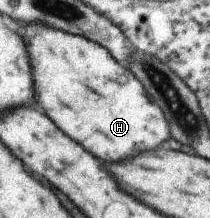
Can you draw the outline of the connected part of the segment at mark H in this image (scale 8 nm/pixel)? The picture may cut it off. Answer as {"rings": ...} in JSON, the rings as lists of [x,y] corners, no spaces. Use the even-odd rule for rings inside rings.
{"rings":[[[43,21],[21,23],[18,30],[23,44],[27,46],[27,56],[31,58],[31,84],[35,84],[35,102],[65,136],[71,136],[71,140],[83,144],[83,148],[87,148],[87,152],[91,152],[95,158],[103,162],[117,162],[141,150],[165,146],[165,142],[171,140],[170,127],[161,109],[149,98],[129,68],[117,62],[103,47],[85,37],[51,28]]]}

